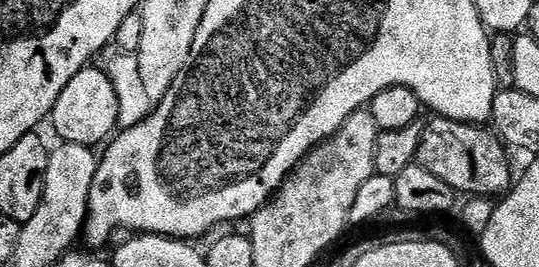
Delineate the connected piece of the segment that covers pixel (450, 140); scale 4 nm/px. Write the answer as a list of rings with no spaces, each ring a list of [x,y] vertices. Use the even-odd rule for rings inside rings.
[[[439,116],[431,120],[433,122],[429,121],[424,127],[416,153],[419,165],[424,166],[426,172],[434,172],[438,180],[450,184],[450,188],[454,188],[460,196],[479,196],[492,200],[496,198],[495,194],[507,195],[514,185],[512,166],[508,163],[509,151],[491,129]]]

